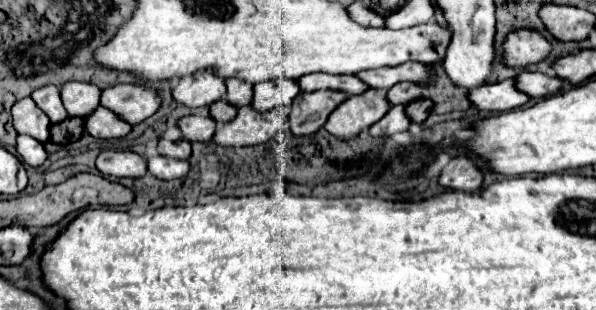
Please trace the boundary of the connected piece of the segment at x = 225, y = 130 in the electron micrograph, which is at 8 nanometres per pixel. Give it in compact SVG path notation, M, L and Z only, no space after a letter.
M250 106L238 108L238 114L228 124L218 124L212 142L218 146L256 146L276 136L286 124L288 108L274 108L270 112L254 112Z

